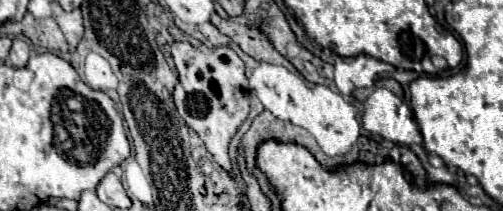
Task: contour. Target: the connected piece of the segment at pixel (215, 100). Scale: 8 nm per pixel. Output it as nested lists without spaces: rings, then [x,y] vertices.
[[[173,42],[171,56],[179,72],[179,82],[173,90],[179,116],[191,130],[201,136],[215,162],[225,170],[231,170],[227,146],[249,114],[249,84],[241,58],[227,46],[217,46],[215,50],[199,50],[189,42]]]

